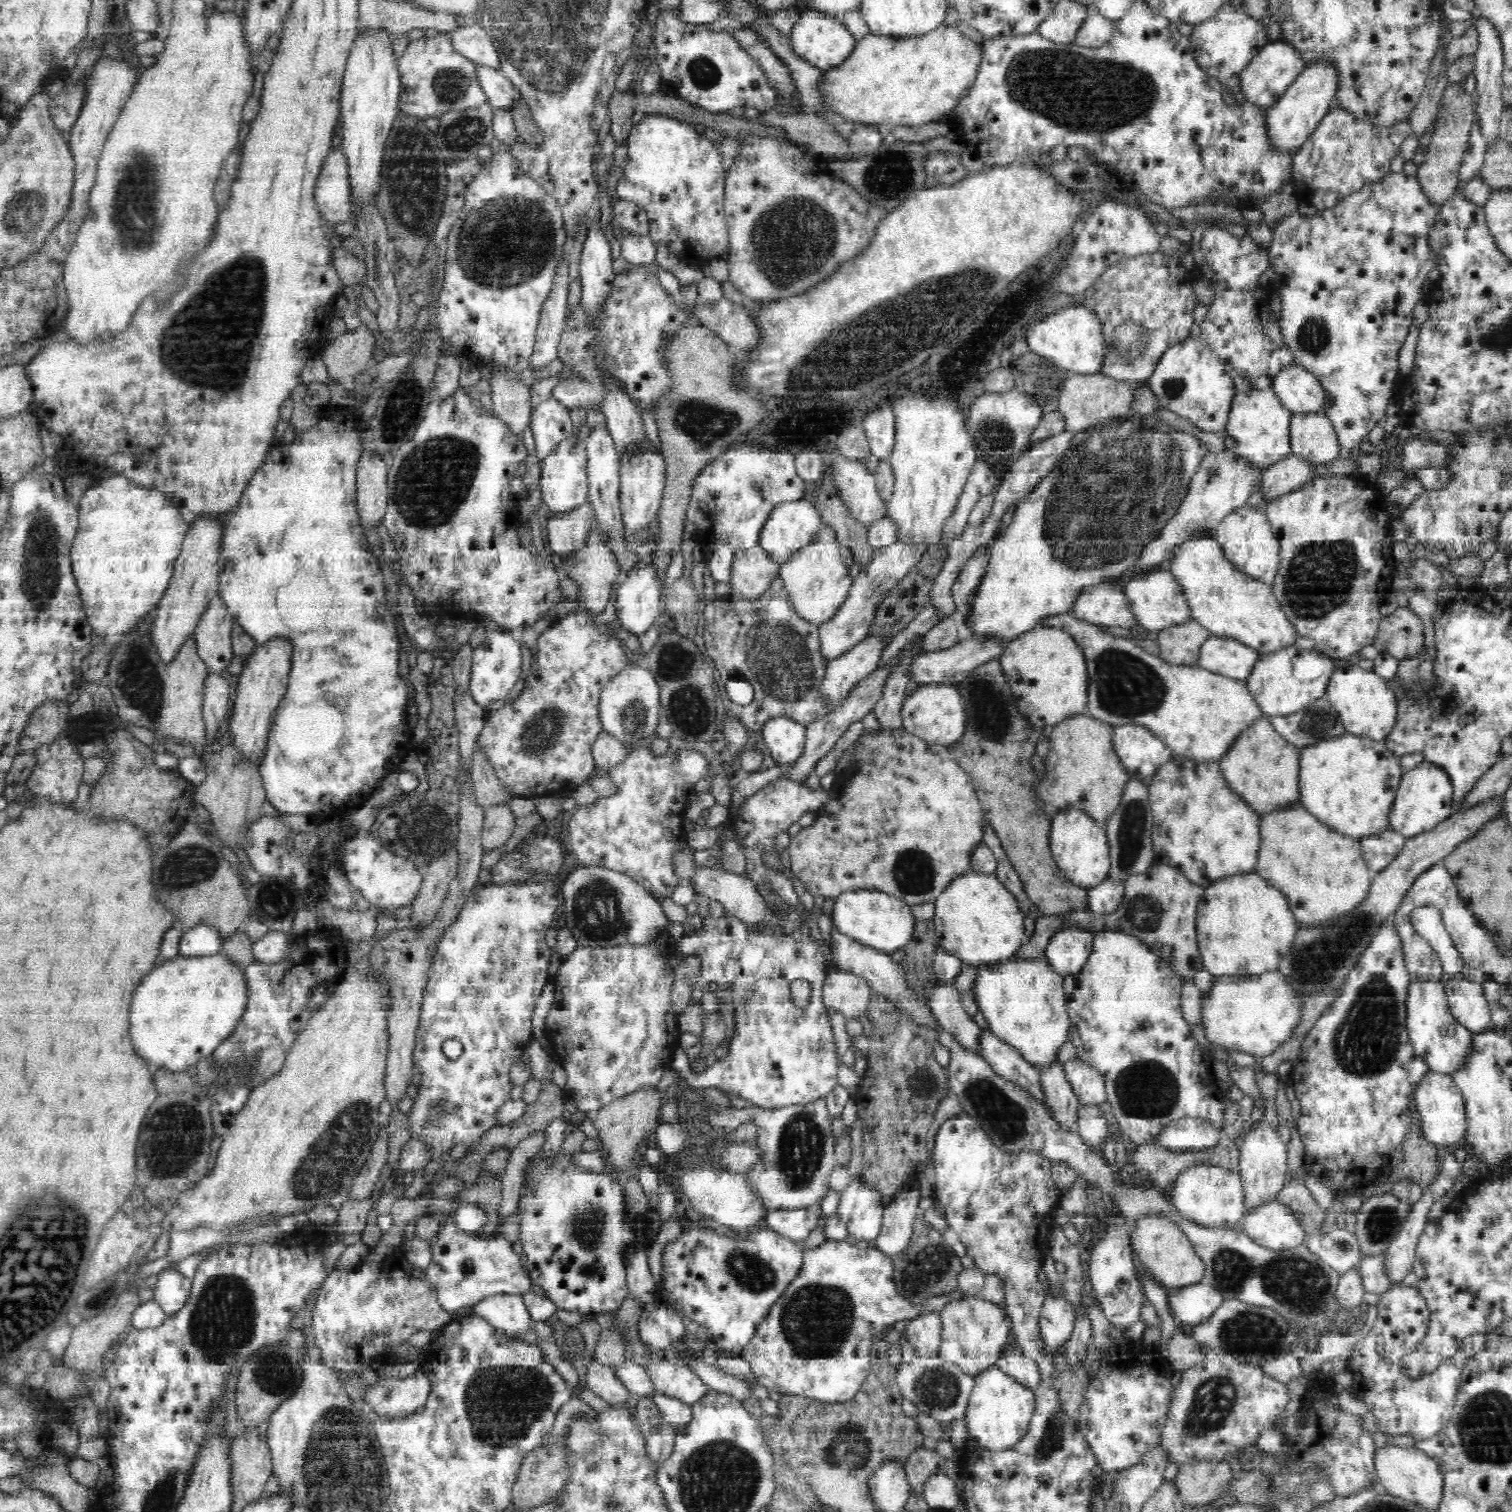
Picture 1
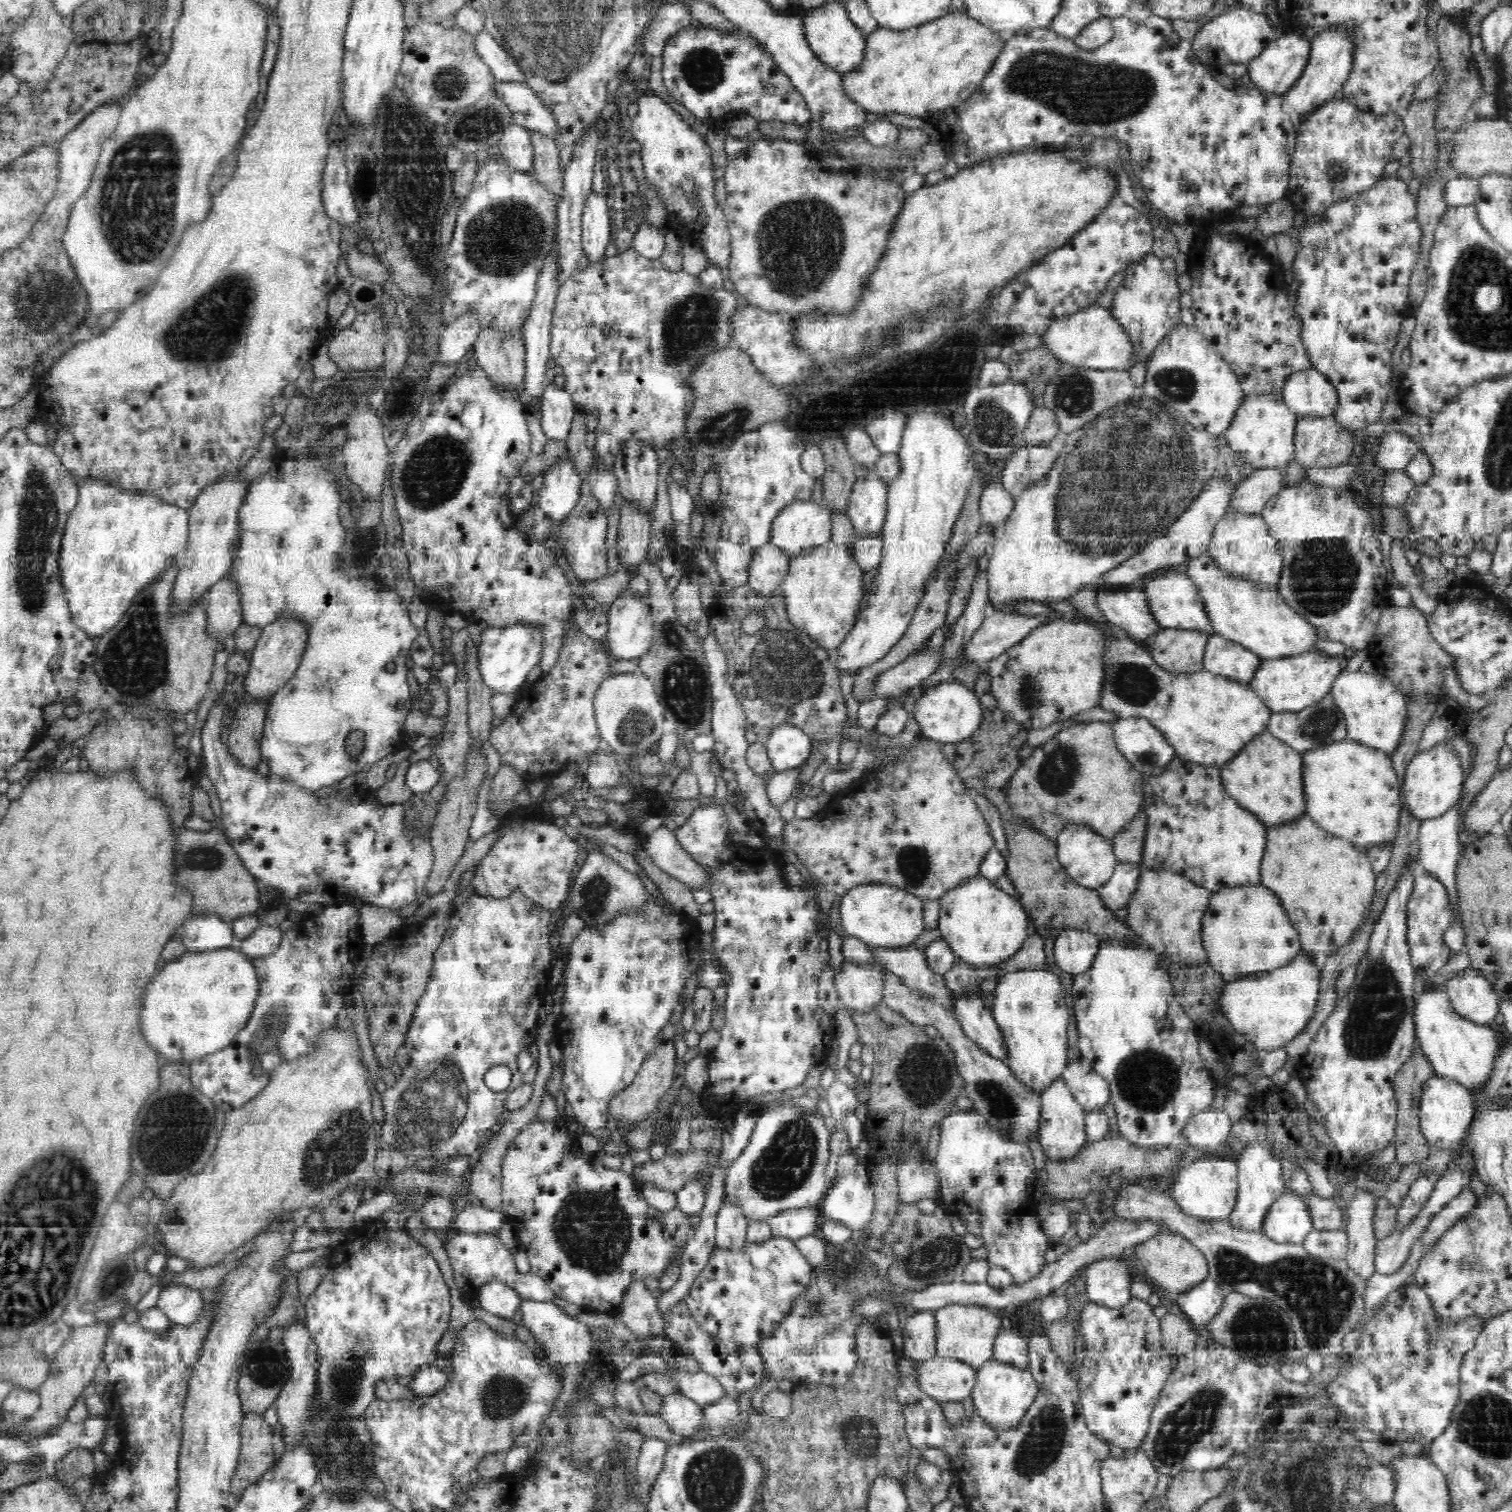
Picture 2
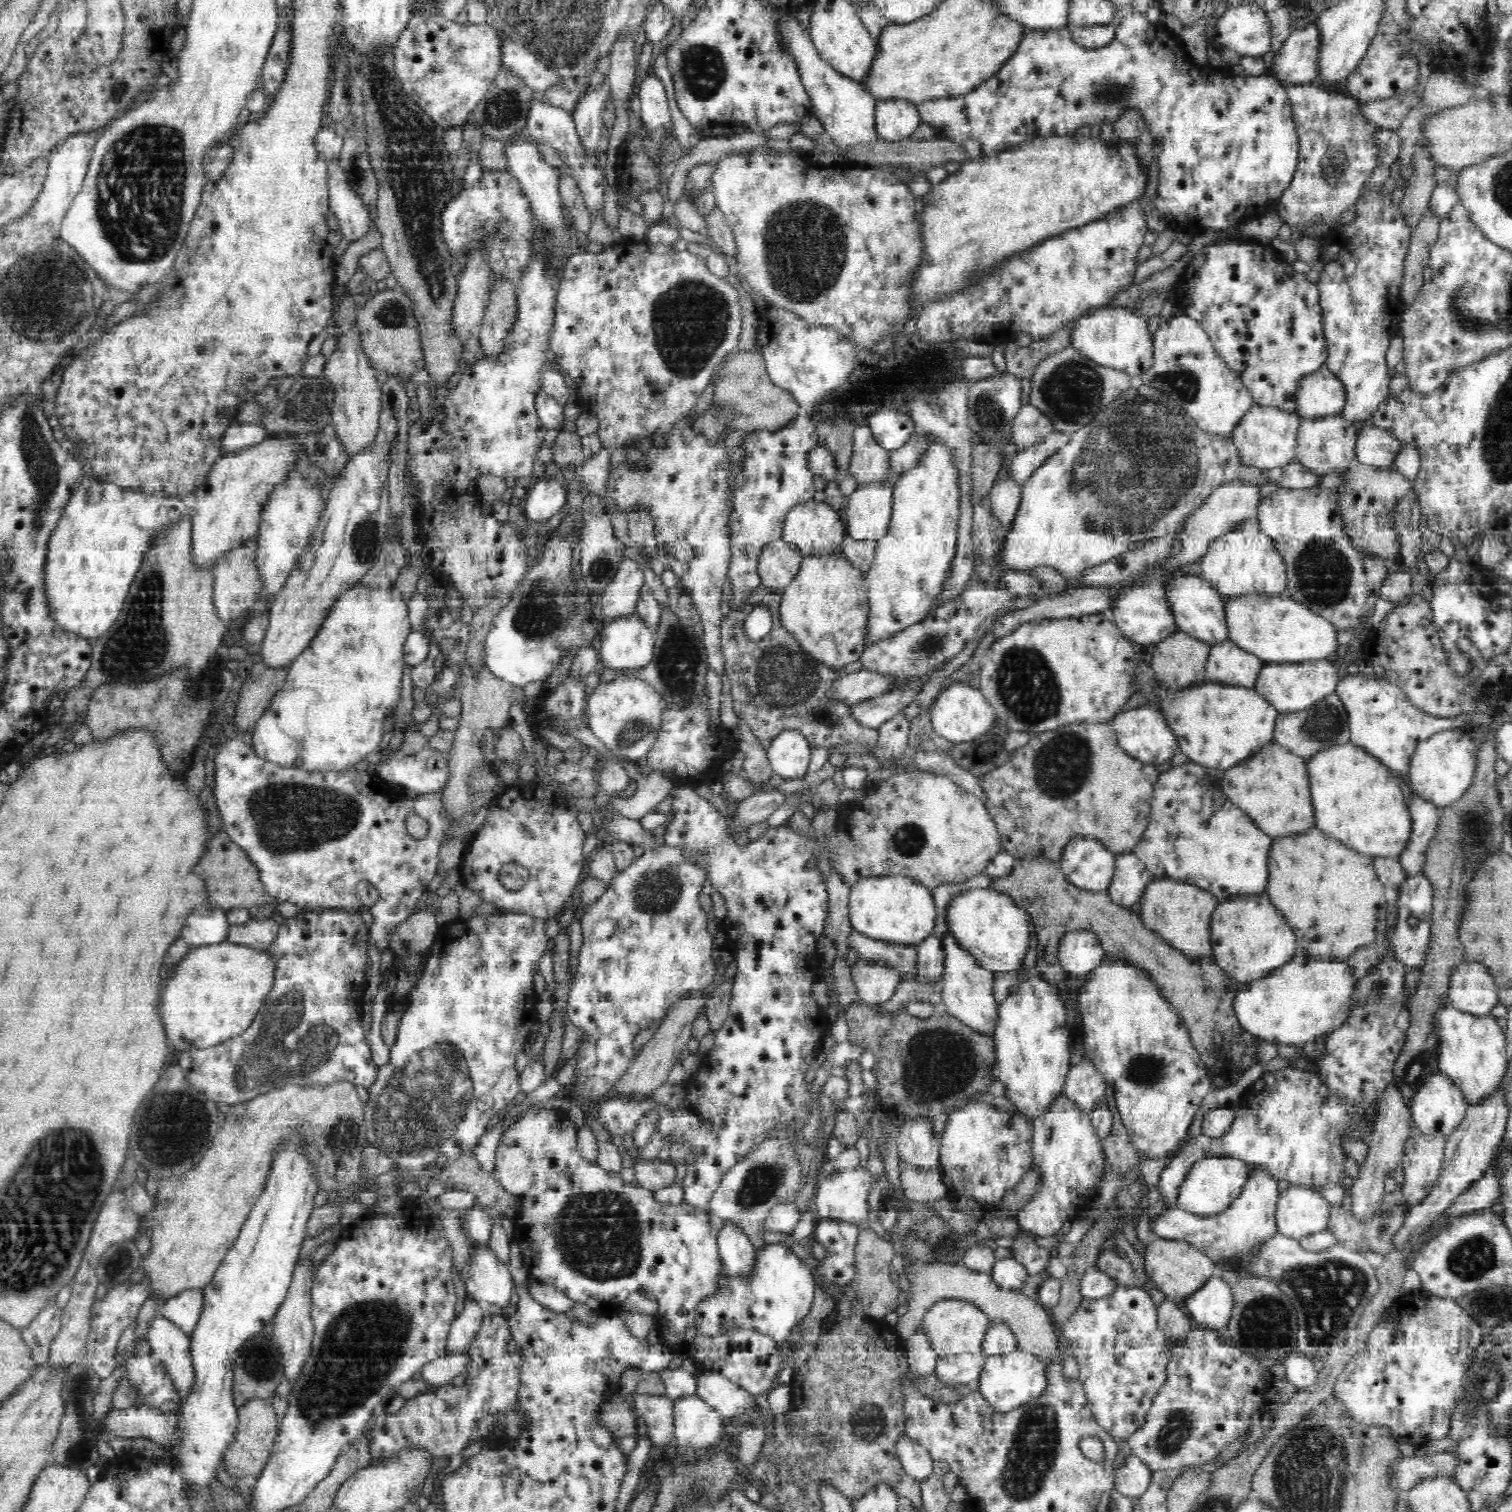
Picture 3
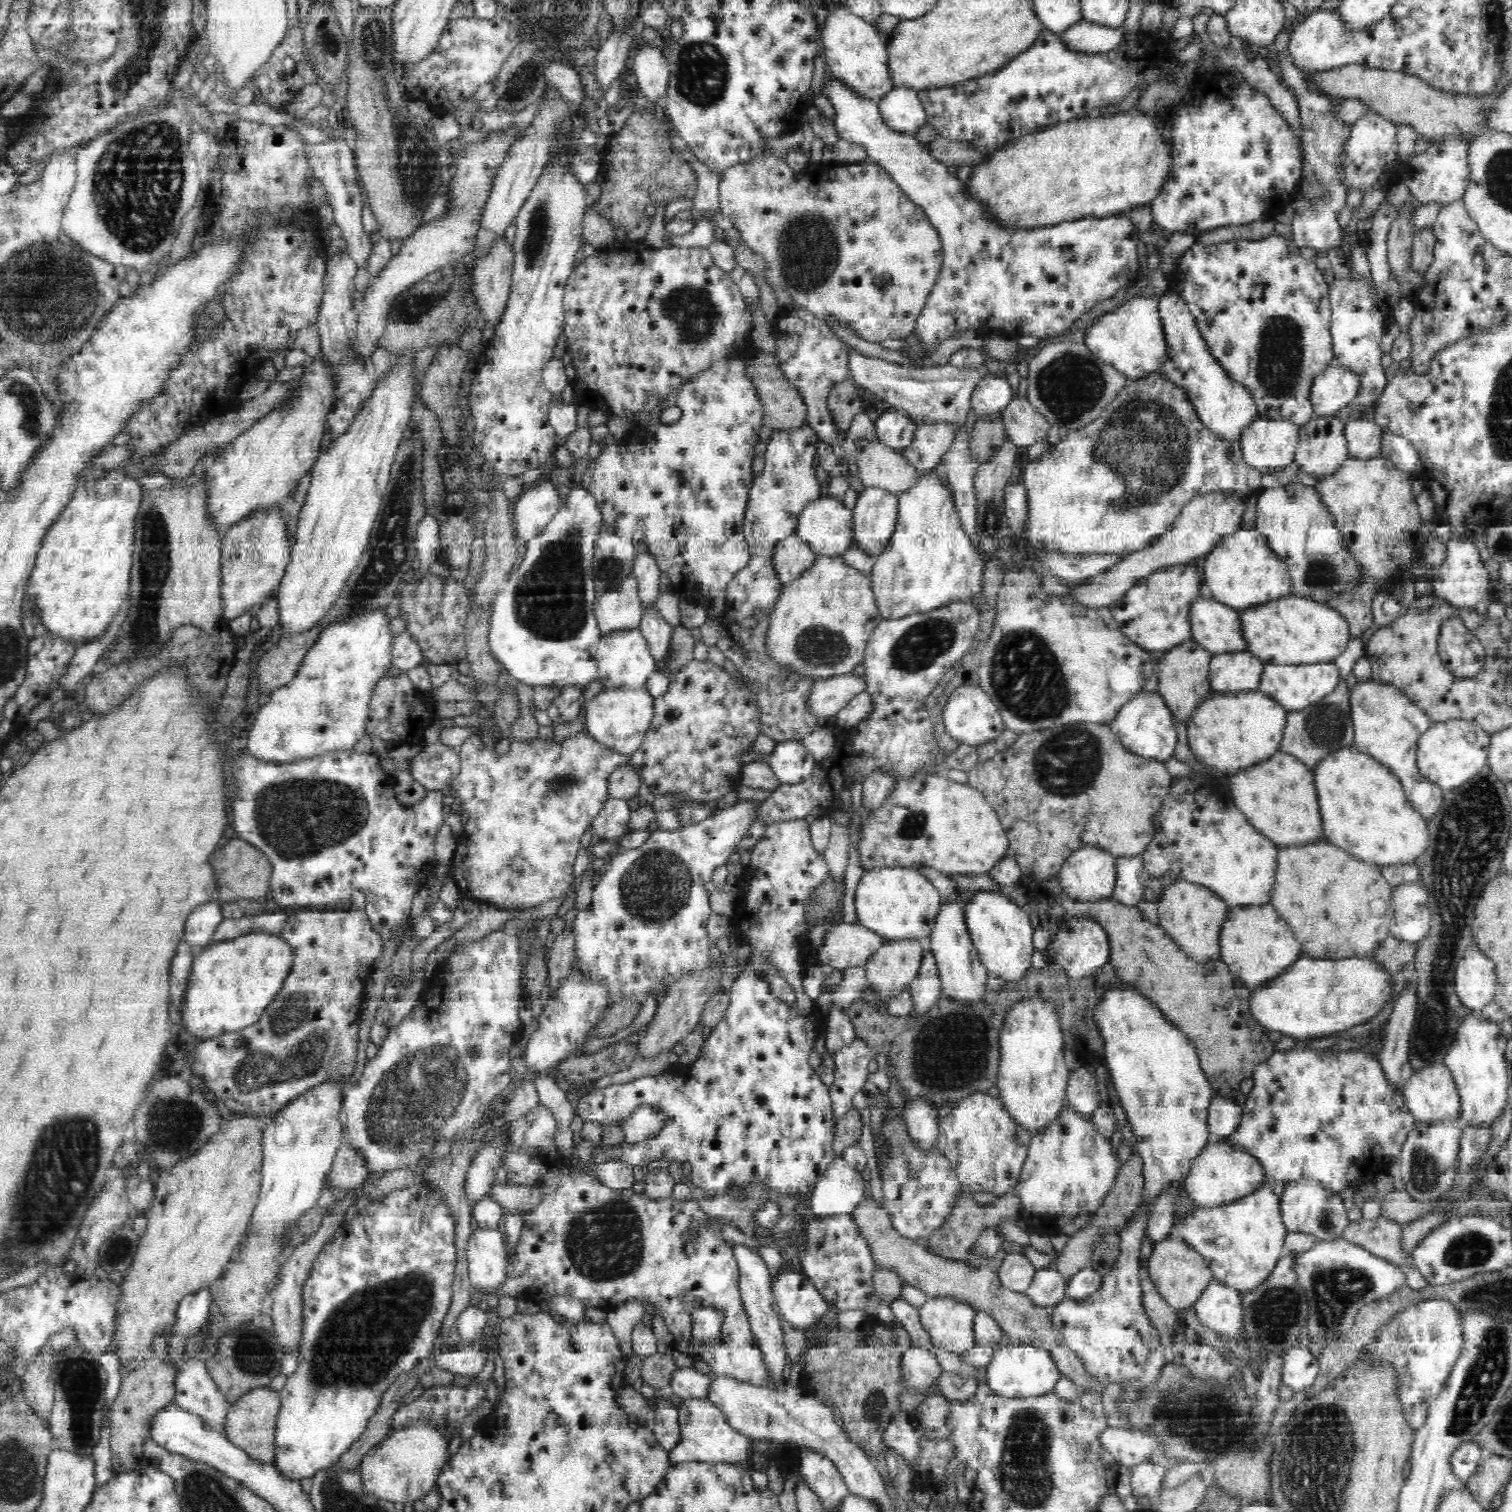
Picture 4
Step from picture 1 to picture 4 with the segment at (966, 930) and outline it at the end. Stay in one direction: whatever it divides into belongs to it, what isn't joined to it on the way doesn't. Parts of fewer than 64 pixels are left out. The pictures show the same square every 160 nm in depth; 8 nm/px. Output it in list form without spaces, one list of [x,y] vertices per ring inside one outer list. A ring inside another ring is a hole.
[[[978,891],[966,907],[966,924],[981,964],[990,976],[1017,983],[1029,975],[1031,958],[1035,952],[1032,939],[1034,928],[1029,915],[1018,904],[1001,892]]]

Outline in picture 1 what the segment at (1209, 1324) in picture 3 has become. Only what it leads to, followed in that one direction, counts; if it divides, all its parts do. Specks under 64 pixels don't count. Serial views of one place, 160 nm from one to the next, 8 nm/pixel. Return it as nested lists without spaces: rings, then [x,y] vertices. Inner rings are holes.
[[[1196,1282],[1170,1290],[1169,1307],[1173,1316],[1186,1324],[1197,1325],[1210,1318],[1225,1298],[1213,1285]]]

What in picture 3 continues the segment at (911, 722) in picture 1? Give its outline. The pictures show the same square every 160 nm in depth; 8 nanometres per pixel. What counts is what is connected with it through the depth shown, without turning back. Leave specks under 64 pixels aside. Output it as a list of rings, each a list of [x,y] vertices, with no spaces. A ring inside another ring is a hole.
[[[952,683],[945,690],[942,689],[935,700],[930,711],[932,728],[936,734],[954,743],[978,739],[998,726],[997,716],[992,706],[986,701],[983,692],[972,687],[971,684]]]

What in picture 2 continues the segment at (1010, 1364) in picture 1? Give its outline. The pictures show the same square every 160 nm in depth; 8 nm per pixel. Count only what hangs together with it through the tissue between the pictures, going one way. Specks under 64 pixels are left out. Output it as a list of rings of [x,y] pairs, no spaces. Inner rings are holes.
[[[1006,1323],[1000,1328],[992,1348],[993,1358],[1004,1364],[1028,1367],[1029,1354],[1026,1337]]]

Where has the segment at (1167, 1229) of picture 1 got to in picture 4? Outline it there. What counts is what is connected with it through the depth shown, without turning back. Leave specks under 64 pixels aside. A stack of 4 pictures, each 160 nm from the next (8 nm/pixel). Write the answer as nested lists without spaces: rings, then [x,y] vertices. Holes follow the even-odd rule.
[[[1168,1237],[1156,1243],[1147,1259],[1149,1277],[1171,1310],[1180,1312],[1190,1308],[1205,1291],[1206,1285],[1213,1279],[1213,1272],[1205,1258],[1196,1252],[1186,1241]]]

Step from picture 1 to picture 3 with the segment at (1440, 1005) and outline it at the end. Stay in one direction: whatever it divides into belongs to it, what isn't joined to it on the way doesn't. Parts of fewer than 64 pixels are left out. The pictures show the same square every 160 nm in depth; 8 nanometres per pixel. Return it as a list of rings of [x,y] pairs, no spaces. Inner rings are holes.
[[[1448,1004],[1436,1014],[1434,1027],[1441,1038],[1439,1072],[1448,1075],[1460,1088],[1468,1106],[1488,1100],[1500,1088],[1509,1060],[1506,1057],[1506,1036],[1496,1019],[1491,1015],[1474,1016]]]

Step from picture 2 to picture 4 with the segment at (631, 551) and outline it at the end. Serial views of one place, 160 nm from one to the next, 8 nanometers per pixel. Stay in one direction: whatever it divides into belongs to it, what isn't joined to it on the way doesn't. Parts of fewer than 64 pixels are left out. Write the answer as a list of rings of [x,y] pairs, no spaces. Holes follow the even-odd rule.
[[[632,573],[620,585],[601,594],[594,608],[598,628],[605,635],[614,631],[639,628],[642,603],[638,598],[638,583]]]

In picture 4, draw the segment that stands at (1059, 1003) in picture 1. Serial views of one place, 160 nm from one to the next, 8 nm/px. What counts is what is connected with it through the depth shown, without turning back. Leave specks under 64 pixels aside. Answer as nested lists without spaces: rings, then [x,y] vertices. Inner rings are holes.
[[[1036,998],[1022,1000],[1015,1004],[1005,1018],[1005,1024],[1001,1028],[1001,1056],[999,1058],[998,1089],[1004,1108],[1018,1126],[1022,1126],[1027,1134],[1040,1134],[1050,1124],[1056,1122],[1058,1115],[1067,1108],[1065,1090],[1070,1070],[1064,1063],[1063,1033],[1060,1028],[1060,1019],[1053,1008],[1056,1004],[1044,1004],[1046,1000]]]

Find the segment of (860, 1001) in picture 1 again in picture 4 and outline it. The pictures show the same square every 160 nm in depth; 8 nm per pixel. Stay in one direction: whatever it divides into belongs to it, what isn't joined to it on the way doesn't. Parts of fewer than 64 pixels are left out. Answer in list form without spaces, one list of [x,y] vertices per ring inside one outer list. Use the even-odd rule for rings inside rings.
[[[919,938],[887,940],[864,966],[870,989],[883,996],[908,990],[918,976],[927,947],[927,941]]]

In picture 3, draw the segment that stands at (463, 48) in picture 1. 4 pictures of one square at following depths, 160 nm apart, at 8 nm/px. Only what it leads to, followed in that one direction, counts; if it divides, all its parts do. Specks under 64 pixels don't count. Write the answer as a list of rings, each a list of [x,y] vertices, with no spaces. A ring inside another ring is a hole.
[[[504,37],[502,38],[501,66],[502,69],[508,68],[518,77],[524,78],[526,85],[538,93],[552,86],[560,86],[562,82],[557,72],[553,68],[546,68],[538,56],[534,56],[530,50],[514,42],[508,42]]]

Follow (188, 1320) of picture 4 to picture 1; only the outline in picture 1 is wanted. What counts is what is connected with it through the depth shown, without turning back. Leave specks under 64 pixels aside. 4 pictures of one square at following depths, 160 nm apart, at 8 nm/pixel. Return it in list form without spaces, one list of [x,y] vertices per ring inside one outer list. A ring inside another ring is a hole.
[[[174,1265],[160,1271],[157,1276],[153,1299],[167,1315],[178,1312],[190,1296],[190,1286],[192,1286],[190,1280],[182,1275]]]

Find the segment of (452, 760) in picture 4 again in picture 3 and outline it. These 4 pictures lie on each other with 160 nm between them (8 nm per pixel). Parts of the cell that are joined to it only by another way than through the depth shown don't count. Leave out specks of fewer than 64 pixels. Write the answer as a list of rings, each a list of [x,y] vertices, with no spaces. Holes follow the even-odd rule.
[[[428,744],[412,756],[399,756],[395,753],[389,760],[381,760],[376,765],[377,775],[388,783],[400,783],[405,790],[413,790],[418,795],[439,793],[449,781],[449,753],[430,748]]]

